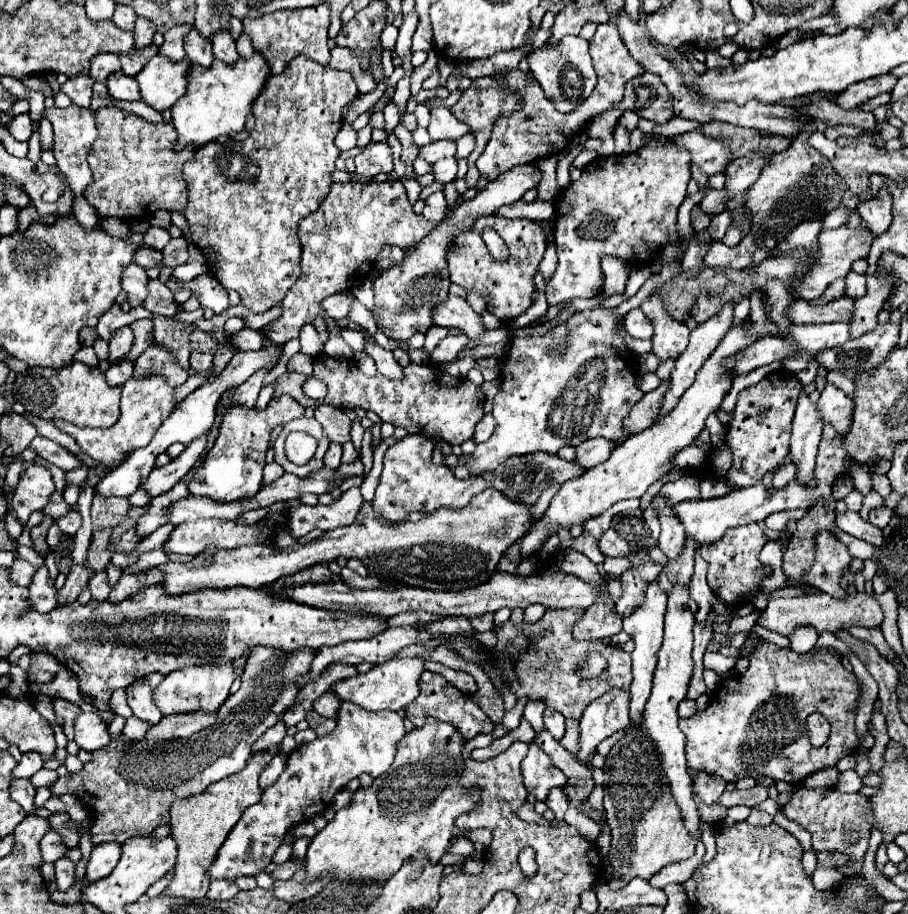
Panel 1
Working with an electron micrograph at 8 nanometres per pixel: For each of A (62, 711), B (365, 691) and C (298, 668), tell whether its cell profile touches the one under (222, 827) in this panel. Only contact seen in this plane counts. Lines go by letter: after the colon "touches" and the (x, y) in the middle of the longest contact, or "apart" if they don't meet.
A: apart
B: apart
C: touches (207, 787)

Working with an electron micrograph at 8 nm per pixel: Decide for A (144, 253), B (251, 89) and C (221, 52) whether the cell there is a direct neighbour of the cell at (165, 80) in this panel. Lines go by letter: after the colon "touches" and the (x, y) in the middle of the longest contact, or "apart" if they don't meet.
A: apart
B: touches (185, 87)
C: apart

